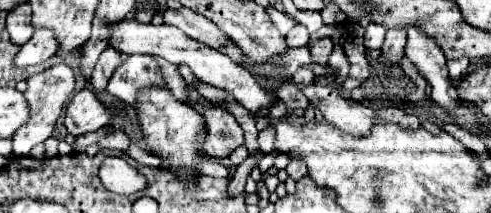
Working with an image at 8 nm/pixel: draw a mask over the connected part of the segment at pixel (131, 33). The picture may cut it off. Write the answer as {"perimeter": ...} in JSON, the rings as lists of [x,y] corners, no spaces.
{"perimeter":[[[124,19],[124,21],[120,21],[112,27],[110,45],[116,47],[118,51],[126,53],[126,55],[136,55],[136,53],[158,55],[158,57],[174,63],[174,65],[188,65],[200,81],[232,93],[236,97],[236,101],[240,105],[244,105],[250,113],[262,111],[262,107],[274,109],[274,105],[276,105],[276,101],[272,101],[268,91],[264,87],[260,87],[260,83],[256,81],[256,77],[250,71],[246,71],[242,65],[234,63],[230,57],[226,57],[218,49],[212,49],[212,47],[208,47],[200,41],[190,39],[186,33],[182,33],[174,25],[166,25],[166,23],[152,25],[152,23],[140,23],[136,19]]]}

